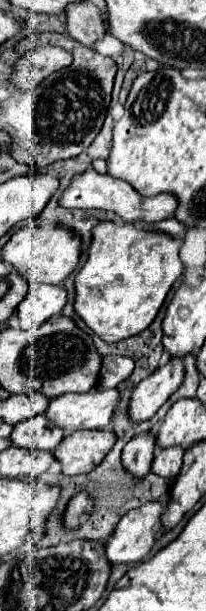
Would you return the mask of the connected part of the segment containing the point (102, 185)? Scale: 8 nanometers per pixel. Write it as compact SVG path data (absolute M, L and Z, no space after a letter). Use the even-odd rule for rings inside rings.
M89 168L85 174L79 174L71 180L69 188L63 192L61 206L65 208L99 208L99 210L111 210L119 214L125 222L135 222L139 226L153 226L165 218L171 218L177 210L177 198L173 194L157 194L153 198L143 198L143 194L137 194L133 186L121 178L113 178L109 174L99 174L93 168Z

